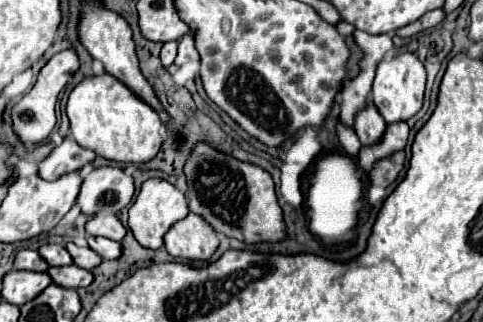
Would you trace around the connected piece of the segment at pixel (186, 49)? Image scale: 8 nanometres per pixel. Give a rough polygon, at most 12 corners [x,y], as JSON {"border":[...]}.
{"border":[[189,31],[179,43],[179,55],[175,65],[199,59],[193,31]]}

